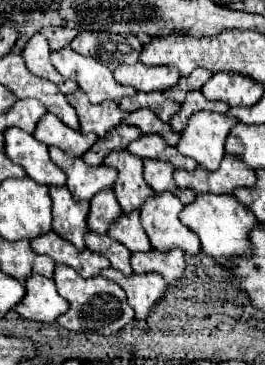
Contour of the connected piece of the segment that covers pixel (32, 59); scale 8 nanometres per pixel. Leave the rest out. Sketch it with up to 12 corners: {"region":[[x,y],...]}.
{"region":[[43,34],[27,42],[25,64],[35,76],[57,84],[63,94],[75,92],[77,82],[63,78],[51,64]]}

